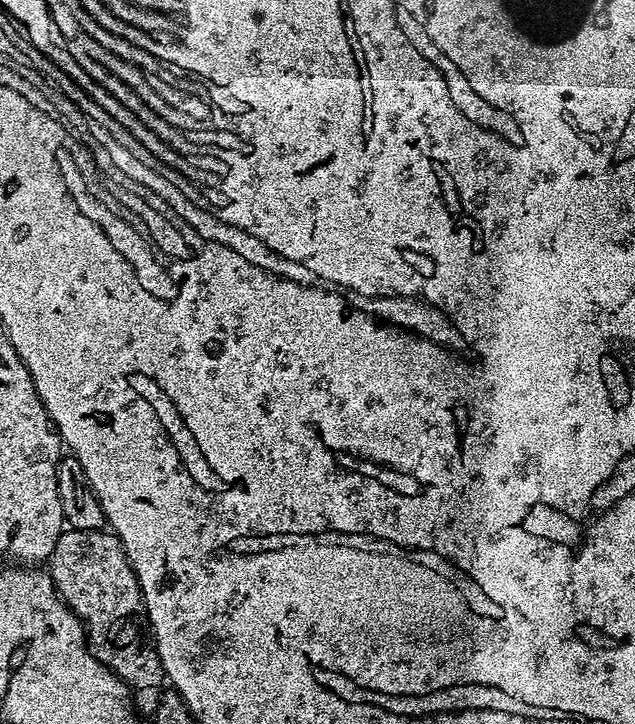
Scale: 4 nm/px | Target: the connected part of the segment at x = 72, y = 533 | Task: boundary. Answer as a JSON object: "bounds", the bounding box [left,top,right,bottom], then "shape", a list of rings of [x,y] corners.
{"bounds":[46,528,165,692],"shape":[[[77,528],[61,532],[52,555],[46,561],[46,571],[51,576],[60,599],[82,621],[88,648],[94,654],[94,658],[98,658],[98,662],[107,666],[132,690],[141,688],[142,691],[148,692],[151,688],[159,689],[161,687],[159,684],[165,683],[162,662],[158,658],[155,644],[150,639],[148,617],[144,615],[144,595],[138,586],[138,578],[126,558],[122,542],[115,532],[111,530],[87,532]]]}

